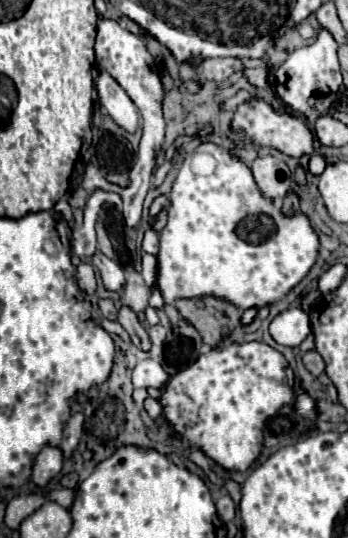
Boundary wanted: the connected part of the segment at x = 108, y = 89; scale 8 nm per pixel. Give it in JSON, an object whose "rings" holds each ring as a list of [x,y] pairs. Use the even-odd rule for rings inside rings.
{"rings":[[[104,71],[98,75],[94,85],[100,105],[108,111],[112,121],[126,133],[136,131],[136,127],[140,127],[140,115],[132,99],[126,95],[126,91],[122,91],[122,87],[114,79],[110,79],[110,75],[106,75]]]}

